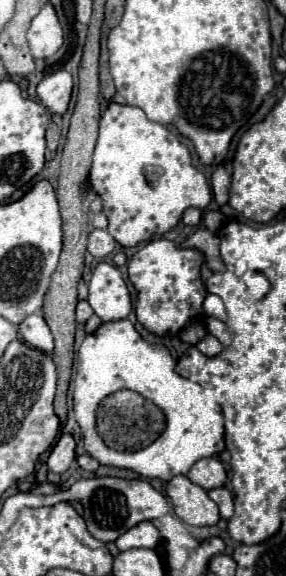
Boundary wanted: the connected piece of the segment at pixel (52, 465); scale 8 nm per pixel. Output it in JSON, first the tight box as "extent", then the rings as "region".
{"extent":[47,434,75,474],"region":[[[63,434],[47,458],[47,468],[55,474],[61,474],[69,470],[73,460],[75,460],[75,440],[71,434]]]}

